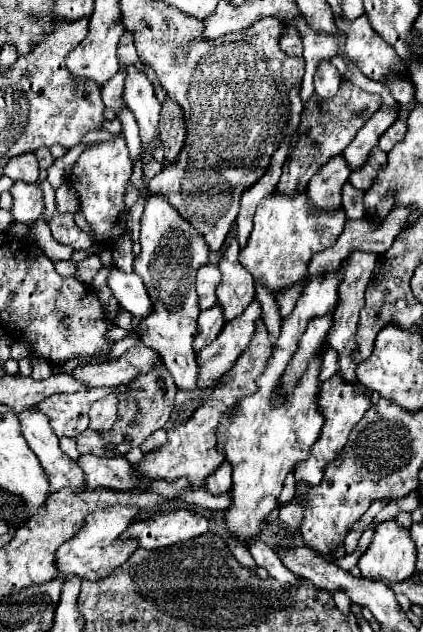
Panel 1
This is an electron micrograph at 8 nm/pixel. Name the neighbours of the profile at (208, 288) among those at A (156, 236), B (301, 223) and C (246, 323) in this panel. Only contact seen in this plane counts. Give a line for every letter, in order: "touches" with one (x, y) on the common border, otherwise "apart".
A: touches (194, 286)
B: apart
C: apart

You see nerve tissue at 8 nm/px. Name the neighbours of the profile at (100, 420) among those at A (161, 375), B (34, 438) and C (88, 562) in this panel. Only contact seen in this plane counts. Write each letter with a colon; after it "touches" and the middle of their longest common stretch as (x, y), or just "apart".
A: touches (111, 426)
B: apart
C: apart

